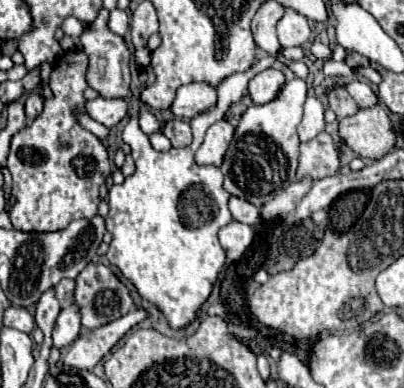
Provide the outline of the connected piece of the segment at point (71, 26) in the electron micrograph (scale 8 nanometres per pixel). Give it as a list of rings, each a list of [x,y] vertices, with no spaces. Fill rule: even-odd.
[[[67,17],[67,19],[63,21],[61,29],[65,31],[65,35],[75,35],[75,37],[79,37],[81,31],[83,31],[83,23],[77,21],[75,17]]]

